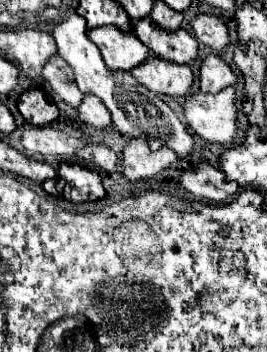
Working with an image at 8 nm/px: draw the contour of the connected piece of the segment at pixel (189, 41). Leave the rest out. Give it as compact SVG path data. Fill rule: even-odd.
M147 18L139 24L133 24L133 32L143 44L147 44L147 48L151 48L157 58L175 64L191 64L193 60L197 60L197 40L185 30L163 32L159 30L159 26L153 24L151 18Z

